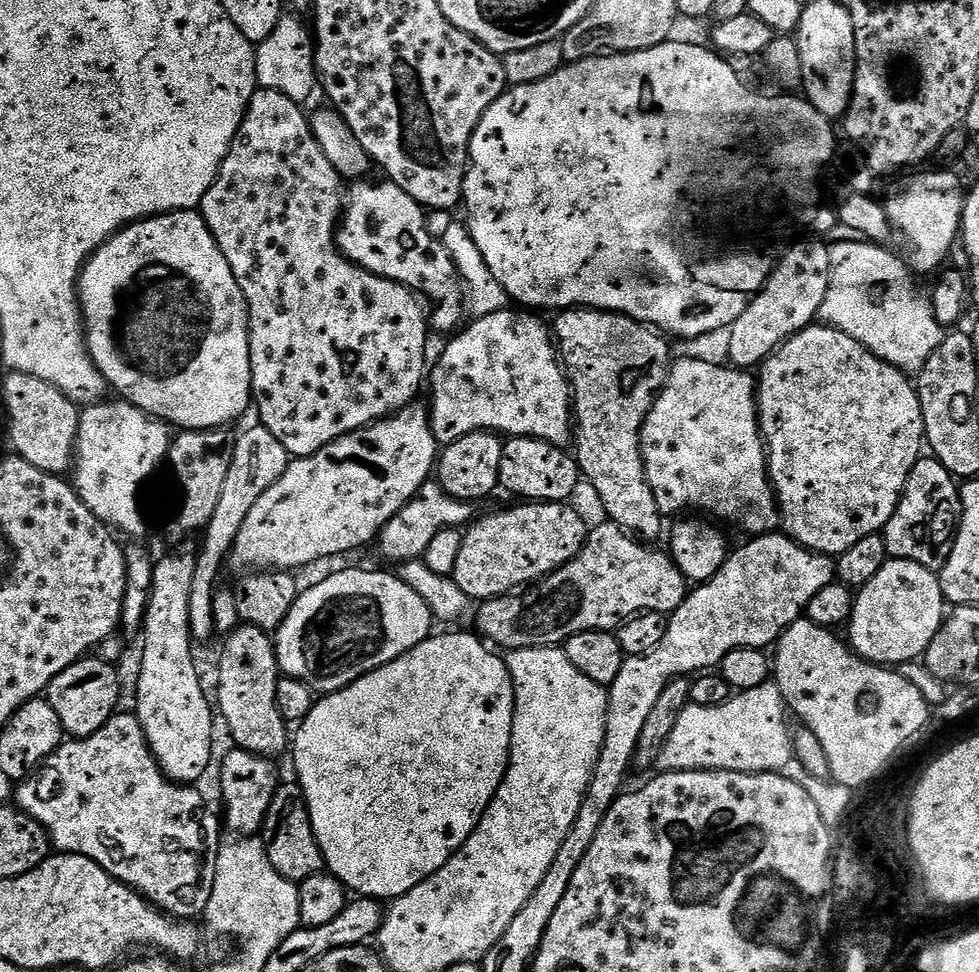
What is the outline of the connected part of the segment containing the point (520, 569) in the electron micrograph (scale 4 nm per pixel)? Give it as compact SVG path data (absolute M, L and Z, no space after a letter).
M520 502L517 505L467 525L451 577L469 601L493 600L531 586L543 576L557 572L584 548L590 528L574 509L568 508L572 506L564 502Z

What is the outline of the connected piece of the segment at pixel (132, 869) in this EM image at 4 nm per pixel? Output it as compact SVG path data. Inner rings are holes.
M117 714L110 717L106 722L106 726L102 726L102 730L98 730L93 736L72 738L67 742L61 743L55 754L49 760L44 761L36 769L35 773L29 776L17 788L20 789L16 792L15 807L23 809L23 812L37 820L44 827L51 840L51 847L57 853L69 856L89 856L91 860L98 862L98 866L106 869L114 879L121 880L132 891L139 892L149 904L175 919L192 922L197 918L203 917L206 906L210 902L210 894L214 890L216 863L222 847L222 839L220 840L220 828L222 832L221 821L218 819L218 816L218 821L216 821L216 816L208 809L208 804L204 801L203 794L195 792L197 790L195 787L177 784L175 780L170 780L165 776L163 770L160 769L160 763L156 760L156 755L150 750L148 739L140 725L140 719L134 714L128 714L128 716Z

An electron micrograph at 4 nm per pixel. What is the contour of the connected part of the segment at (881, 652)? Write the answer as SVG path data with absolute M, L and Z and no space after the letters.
M890 558L882 570L855 593L855 598L852 619L846 625L846 640L857 656L871 664L900 666L896 664L919 661L946 619L946 601L939 575L926 566L918 566L918 562Z

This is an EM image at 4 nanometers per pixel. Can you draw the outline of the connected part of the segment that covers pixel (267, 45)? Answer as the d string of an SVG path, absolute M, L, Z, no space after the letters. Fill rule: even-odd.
M281 15L278 26L263 43L257 45L255 72L257 85L260 88L278 90L298 105L303 105L318 88L316 75L315 45L311 33L308 32L299 15Z

